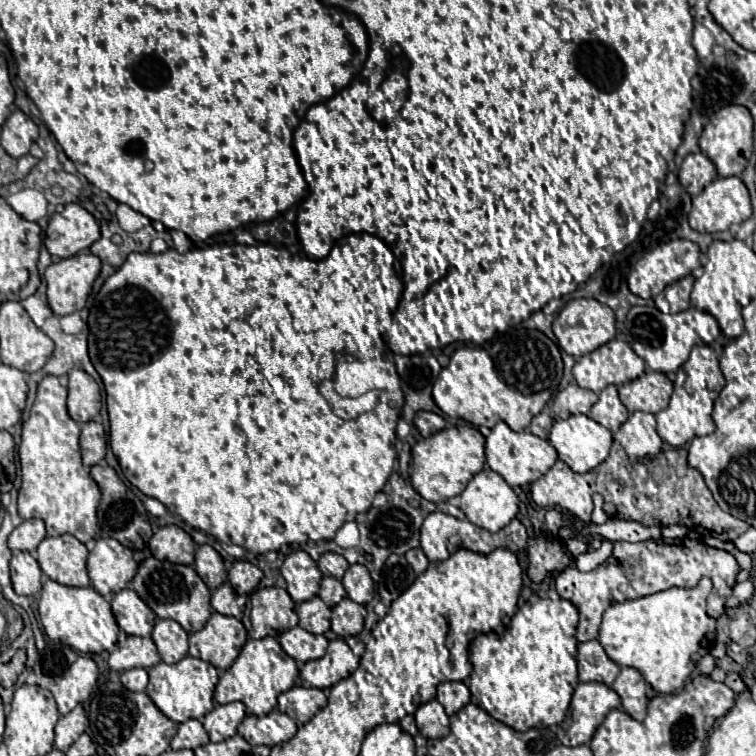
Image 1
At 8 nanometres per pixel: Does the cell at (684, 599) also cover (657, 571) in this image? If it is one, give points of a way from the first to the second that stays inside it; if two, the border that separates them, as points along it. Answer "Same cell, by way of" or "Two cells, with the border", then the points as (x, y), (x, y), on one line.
Two cells, with the border (643, 596), (649, 596), (650, 594), (656, 594), (656, 592), (662, 592), (662, 590), (669, 590), (675, 587), (692, 589), (699, 584), (702, 578)

